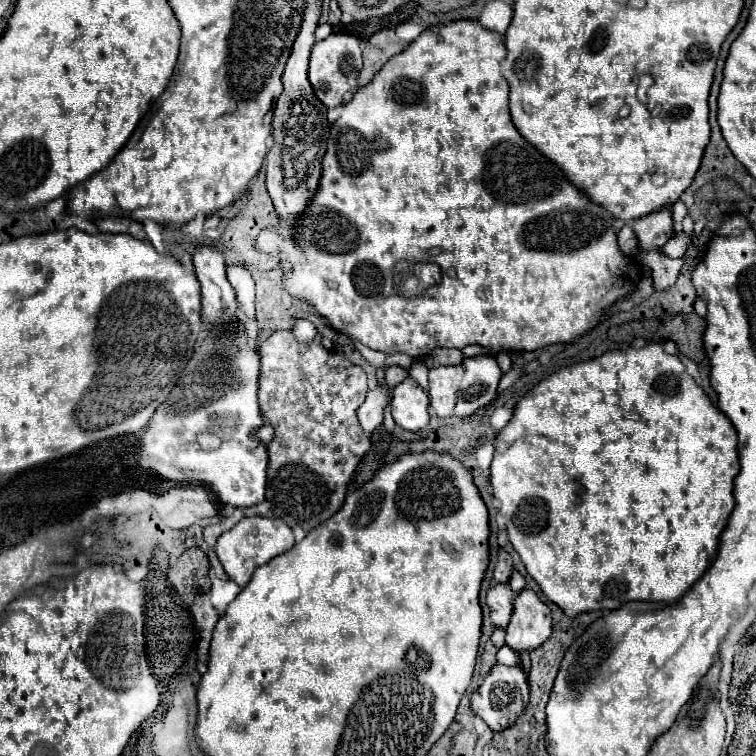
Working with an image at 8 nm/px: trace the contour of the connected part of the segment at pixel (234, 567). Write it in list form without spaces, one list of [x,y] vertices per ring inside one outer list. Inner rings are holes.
[[[245,517],[241,519],[231,531],[223,533],[217,541],[217,557],[231,581],[235,581],[239,587],[245,587],[253,575],[253,571],[267,563],[269,559],[277,557],[279,553],[289,551],[295,545],[293,531],[283,523],[283,519],[269,519],[269,517]]]

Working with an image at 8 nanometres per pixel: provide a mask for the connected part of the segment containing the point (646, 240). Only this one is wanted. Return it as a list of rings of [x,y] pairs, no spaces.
[[[665,207],[663,211],[655,211],[651,215],[645,215],[643,219],[635,219],[633,229],[639,239],[639,249],[647,251],[647,249],[663,247],[671,239],[671,235],[675,233],[671,207]]]

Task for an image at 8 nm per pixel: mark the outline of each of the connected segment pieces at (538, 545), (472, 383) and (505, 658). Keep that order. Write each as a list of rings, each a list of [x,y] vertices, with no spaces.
[[[649,343],[643,349],[607,351],[597,359],[575,363],[535,385],[519,399],[513,419],[493,441],[495,457],[491,463],[493,495],[501,501],[501,513],[507,517],[509,541],[525,563],[527,573],[539,583],[549,601],[559,605],[567,617],[581,613],[619,609],[629,601],[677,601],[713,563],[719,547],[719,535],[733,511],[733,479],[739,471],[737,433],[729,419],[711,403],[705,391],[685,371],[679,355],[663,351],[661,343]]]
[[[491,355],[465,357],[459,365],[453,367],[435,367],[429,371],[429,399],[431,407],[439,417],[469,417],[481,405],[487,405],[495,399],[495,391],[501,379],[499,365]]]
[[[501,647],[499,653],[497,653],[497,661],[503,663],[503,665],[521,665],[521,659],[517,653],[511,651],[511,647]]]

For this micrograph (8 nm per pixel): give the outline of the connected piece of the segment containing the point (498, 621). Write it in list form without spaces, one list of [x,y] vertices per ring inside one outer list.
[[[507,583],[495,585],[489,589],[487,605],[491,609],[491,621],[495,627],[505,629],[509,625],[511,615],[513,615],[513,601],[515,601],[515,593],[511,591]]]

